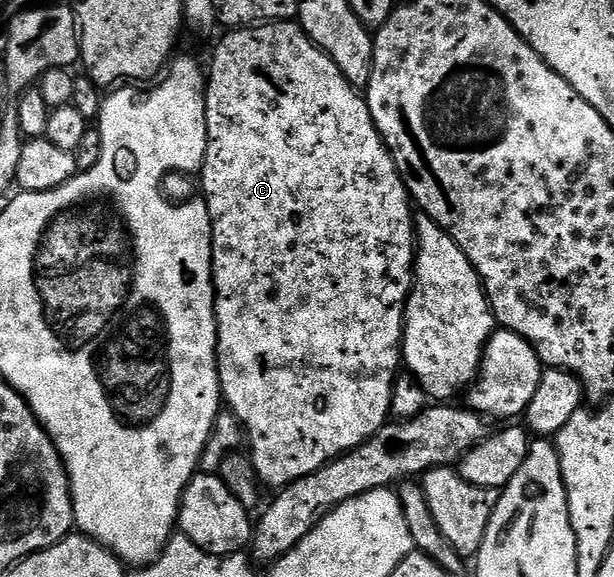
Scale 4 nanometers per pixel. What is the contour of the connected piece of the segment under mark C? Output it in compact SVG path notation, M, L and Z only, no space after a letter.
M292 20L279 21L276 23L258 23L252 27L237 27L229 33L217 45L213 53L213 66L207 69L207 84L205 87L205 118L207 119L207 151L205 161L201 164L199 178L201 177L201 189L203 199L209 208L211 223L213 224L213 302L217 312L217 374L221 384L221 396L227 409L232 416L249 432L248 452L253 458L253 466L257 472L257 478L262 486L280 491L287 485L294 485L301 477L311 475L319 471L330 461L336 461L344 457L346 453L358 449L365 441L370 441L374 435L390 420L393 408L393 388L397 378L403 369L403 354L401 351L401 338L405 335L405 303L409 299L409 293L415 284L415 258L417 255L417 234L415 232L415 205L409 195L409 189L403 183L395 163L391 159L389 149L381 141L379 131L371 119L368 100L359 95L358 90L335 67L335 63L328 55L314 45L300 24Z

